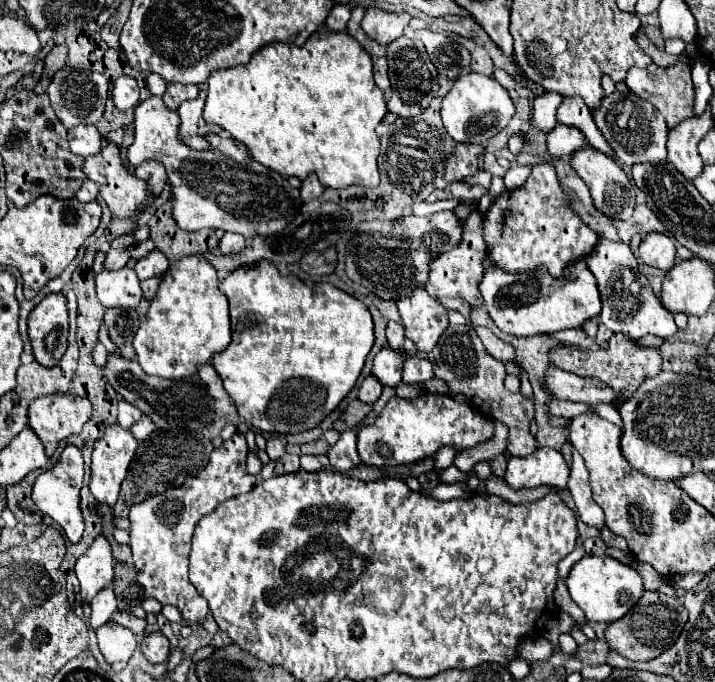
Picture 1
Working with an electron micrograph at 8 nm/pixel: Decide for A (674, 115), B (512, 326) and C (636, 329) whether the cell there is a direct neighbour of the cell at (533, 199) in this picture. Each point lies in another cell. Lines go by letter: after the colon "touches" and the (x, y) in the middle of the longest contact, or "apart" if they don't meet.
A: apart
B: touches (537, 266)
C: touches (593, 248)

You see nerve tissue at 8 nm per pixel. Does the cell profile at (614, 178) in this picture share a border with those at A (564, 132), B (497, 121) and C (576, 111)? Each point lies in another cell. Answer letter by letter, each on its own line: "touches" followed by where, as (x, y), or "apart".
A: touches (577, 150)
B: apart
C: touches (600, 150)

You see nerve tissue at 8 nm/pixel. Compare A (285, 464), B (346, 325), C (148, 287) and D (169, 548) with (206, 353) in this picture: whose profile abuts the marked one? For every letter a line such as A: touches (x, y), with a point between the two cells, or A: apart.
A: apart
B: touches (229, 320)
C: touches (157, 288)
D: apart

